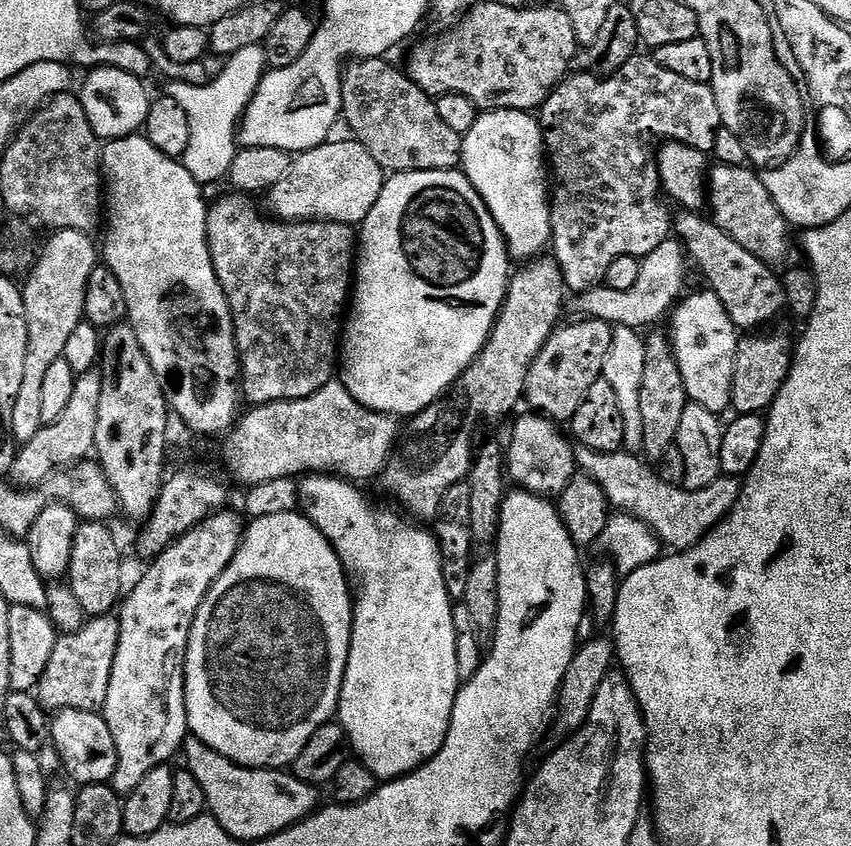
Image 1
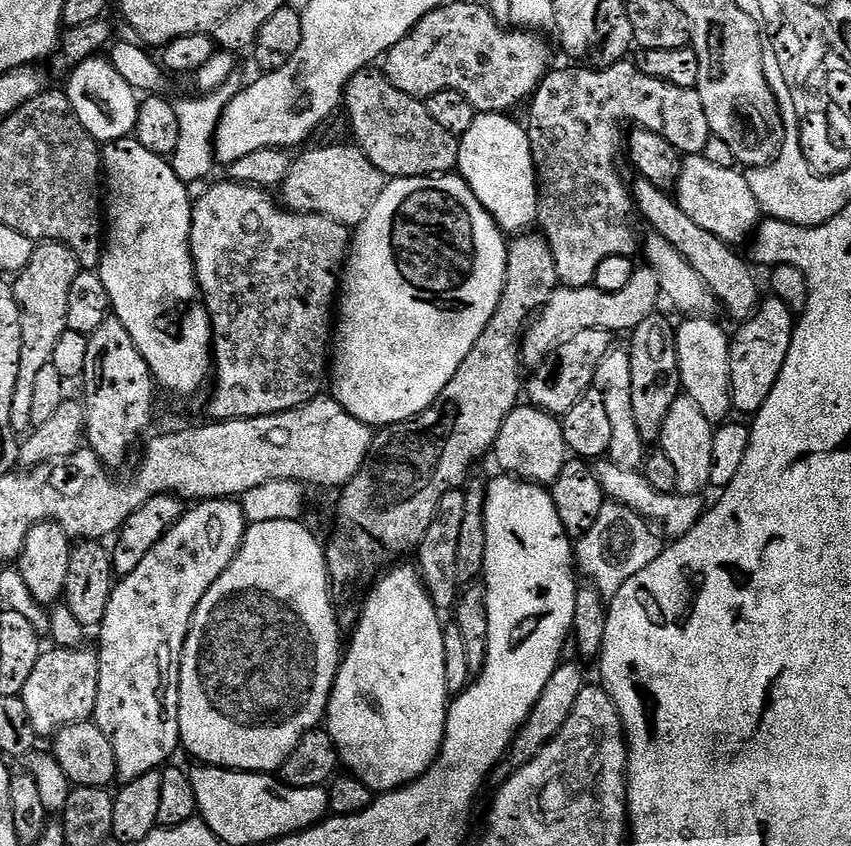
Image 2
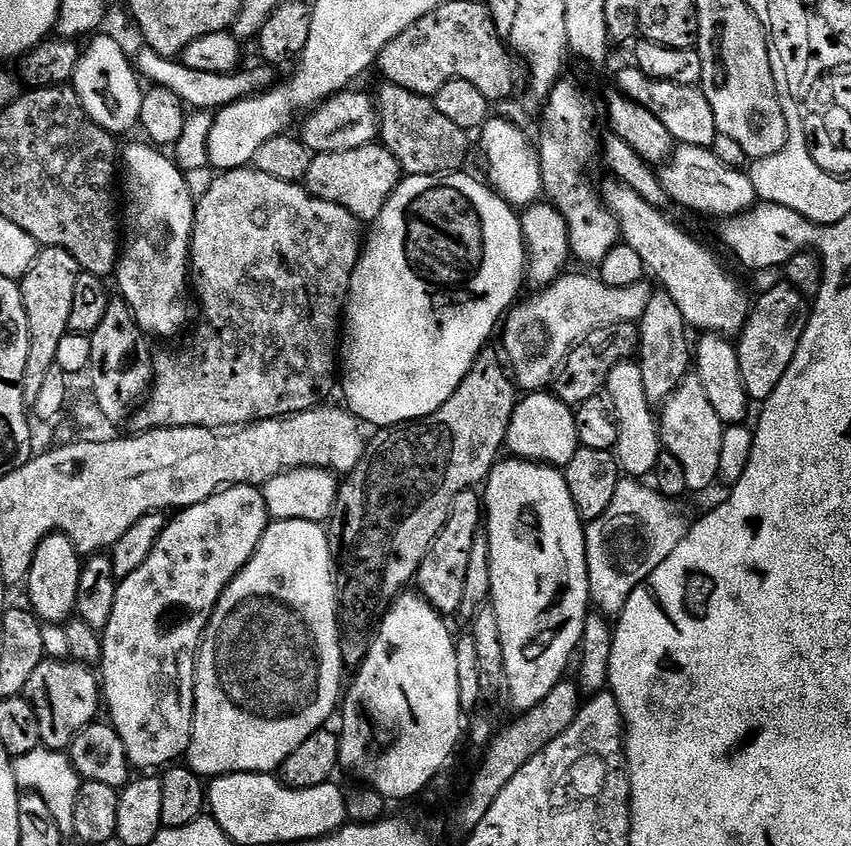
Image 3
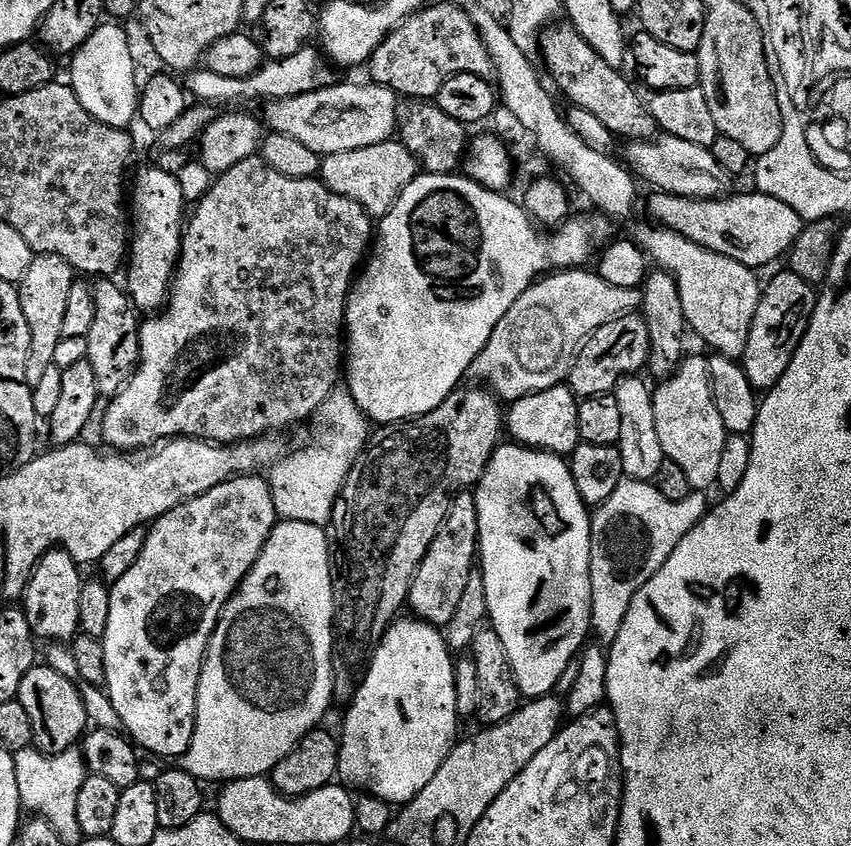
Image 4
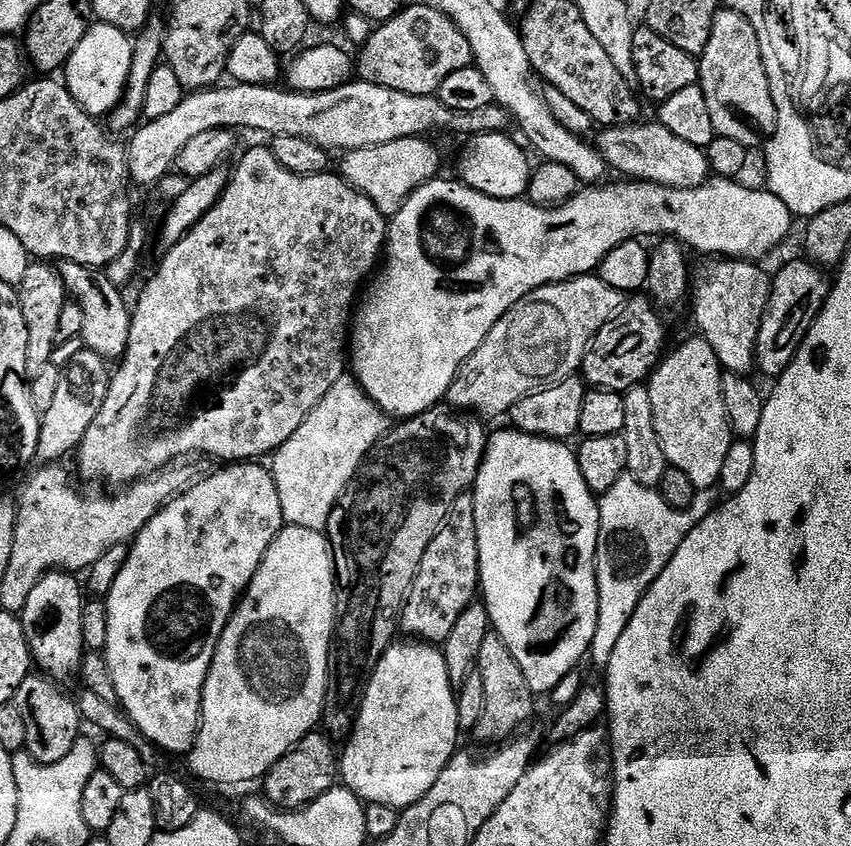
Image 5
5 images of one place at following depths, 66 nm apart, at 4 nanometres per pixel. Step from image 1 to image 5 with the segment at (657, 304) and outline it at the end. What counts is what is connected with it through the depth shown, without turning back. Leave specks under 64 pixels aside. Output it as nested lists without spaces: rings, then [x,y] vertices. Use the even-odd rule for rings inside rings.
[[[596,274],[574,276],[526,294],[502,314],[482,346],[466,358],[450,386],[447,403],[453,409],[484,418],[511,413],[523,396],[579,373],[592,339],[624,309],[625,303],[625,293],[606,286]]]

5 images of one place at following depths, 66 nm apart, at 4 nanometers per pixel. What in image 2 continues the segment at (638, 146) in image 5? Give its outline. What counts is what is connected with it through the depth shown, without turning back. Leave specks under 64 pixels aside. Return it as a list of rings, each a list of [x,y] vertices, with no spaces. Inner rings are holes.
[[[692,154],[683,161],[680,177],[674,182],[674,199],[681,210],[690,214],[698,226],[706,226],[706,230],[729,242],[751,237],[762,223],[762,207],[752,189],[752,180],[738,169],[718,166],[703,154]]]

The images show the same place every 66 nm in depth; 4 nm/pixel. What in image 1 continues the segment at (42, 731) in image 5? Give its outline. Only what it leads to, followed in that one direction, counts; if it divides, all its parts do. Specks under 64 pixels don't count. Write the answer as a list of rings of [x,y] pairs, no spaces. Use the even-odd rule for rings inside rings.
[[[115,615],[94,616],[85,619],[76,633],[66,633],[57,639],[54,654],[46,665],[40,685],[34,690],[39,704],[55,714],[67,708],[100,710],[106,702],[106,690],[110,690],[110,670],[114,670],[114,654],[118,650],[120,622]]]

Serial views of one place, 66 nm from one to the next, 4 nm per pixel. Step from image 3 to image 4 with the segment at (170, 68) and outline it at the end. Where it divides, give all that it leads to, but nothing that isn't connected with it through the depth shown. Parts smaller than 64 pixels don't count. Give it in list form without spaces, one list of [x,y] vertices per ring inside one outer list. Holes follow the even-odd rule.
[[[309,46],[298,50],[298,54],[294,58],[282,58],[279,62],[265,62],[261,64],[260,69],[254,74],[250,74],[246,80],[231,80],[222,74],[214,74],[207,70],[196,70],[191,73],[192,88],[190,84],[190,92],[193,97],[201,96],[201,101],[208,104],[219,104],[218,102],[228,102],[236,100],[239,96],[268,96],[267,98],[283,98],[286,96],[301,96],[302,94],[310,94],[314,88],[326,88],[330,83],[328,77],[327,63],[320,64],[322,61],[322,52],[319,47]]]

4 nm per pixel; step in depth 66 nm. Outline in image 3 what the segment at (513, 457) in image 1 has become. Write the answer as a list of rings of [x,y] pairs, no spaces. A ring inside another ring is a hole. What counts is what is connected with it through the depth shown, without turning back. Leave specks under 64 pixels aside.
[[[532,390],[519,401],[510,418],[506,448],[517,460],[531,460],[533,464],[547,464],[563,470],[580,449],[576,413],[573,405],[562,402],[551,391]]]

